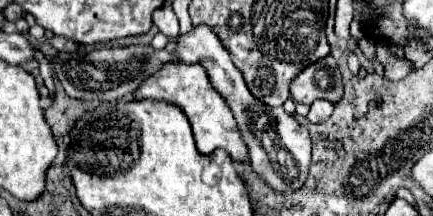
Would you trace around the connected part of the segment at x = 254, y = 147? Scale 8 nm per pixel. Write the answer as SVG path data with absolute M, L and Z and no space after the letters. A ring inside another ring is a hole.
M194 26L190 32L180 34L176 40L176 56L186 64L202 64L212 86L230 106L234 120L240 128L242 140L250 152L250 162L258 176L276 188L278 192L290 192L302 186L310 168L310 136L308 130L296 122L294 116L286 114L284 108L270 108L262 100L256 100L244 84L242 72L232 64L232 58L220 38L208 26Z

